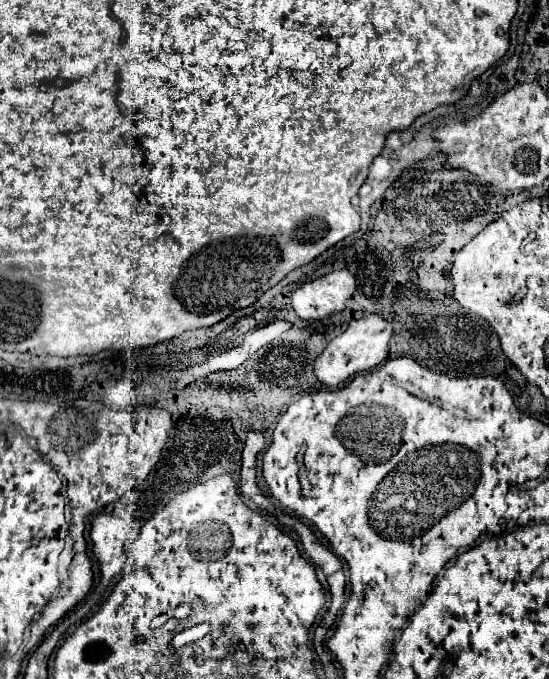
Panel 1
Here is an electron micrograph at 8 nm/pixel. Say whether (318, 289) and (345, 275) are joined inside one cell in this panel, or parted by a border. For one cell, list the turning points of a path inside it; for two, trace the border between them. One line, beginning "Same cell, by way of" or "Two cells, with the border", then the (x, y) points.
Same cell, by way of (329, 289)

